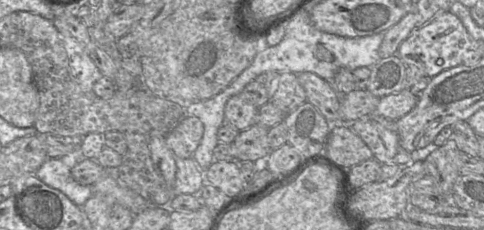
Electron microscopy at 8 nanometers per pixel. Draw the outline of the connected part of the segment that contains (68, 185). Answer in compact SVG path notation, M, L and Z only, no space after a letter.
M81 139L75 140L74 150L59 158L47 158L34 175L47 186L66 195L74 204L82 207L92 196L92 188L74 180L71 169L84 157L81 153Z

